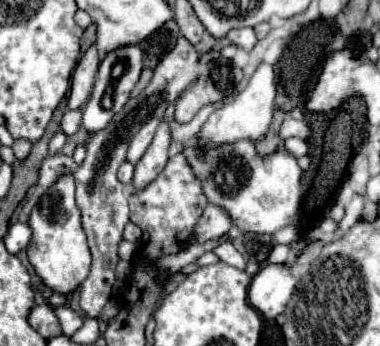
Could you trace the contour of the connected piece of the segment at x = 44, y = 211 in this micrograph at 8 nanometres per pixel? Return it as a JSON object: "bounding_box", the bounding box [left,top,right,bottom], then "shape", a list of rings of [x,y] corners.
{"bounding_box":[28,173,90,293],"shape":[[[64,173],[58,181],[40,197],[38,205],[32,209],[28,225],[32,229],[32,239],[28,245],[28,261],[38,273],[38,277],[54,287],[56,293],[72,293],[82,285],[90,269],[90,249],[86,245],[86,235],[80,223],[80,209],[74,201],[74,177]]]}

